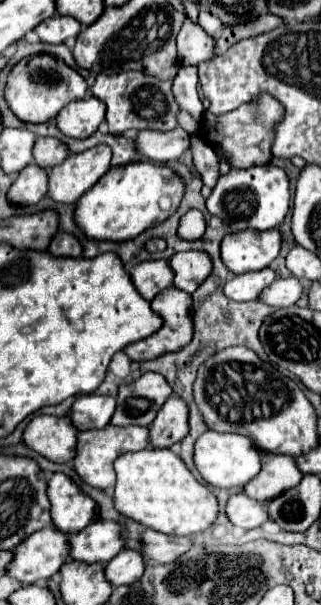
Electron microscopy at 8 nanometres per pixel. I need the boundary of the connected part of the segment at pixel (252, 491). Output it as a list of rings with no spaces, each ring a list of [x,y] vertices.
[[[262,451],[262,471],[246,483],[246,495],[258,501],[270,501],[282,495],[286,489],[292,489],[302,479],[294,457],[274,455]]]

